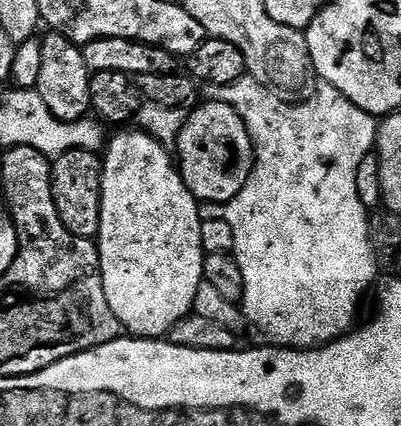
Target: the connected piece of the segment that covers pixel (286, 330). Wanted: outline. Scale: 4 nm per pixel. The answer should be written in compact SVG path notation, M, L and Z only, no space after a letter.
M248 75L239 78L230 85L208 86L208 96L227 103L241 116L247 131L259 135L255 141L255 160L253 174L247 179L243 191L235 195L235 199L217 203L212 206L211 213L214 217L224 217L227 223L231 223L231 231L235 231L235 247L231 256L239 263L239 271L243 271L243 295L240 299L242 313L250 330L254 329L262 337L264 344L278 349L320 349L322 345L330 345L338 341L346 333L354 328L353 320L357 317L357 308L365 297L365 292L373 285L373 265L375 266L375 254L373 243L369 235L371 224L370 214L365 204L359 199L359 191L355 187L355 175L359 175L359 163L363 163L366 155L374 152L377 143L378 122L367 111L355 107L335 87L322 84L317 92L308 101L294 103L285 101L279 94L273 92L263 83L259 83L254 77Z

